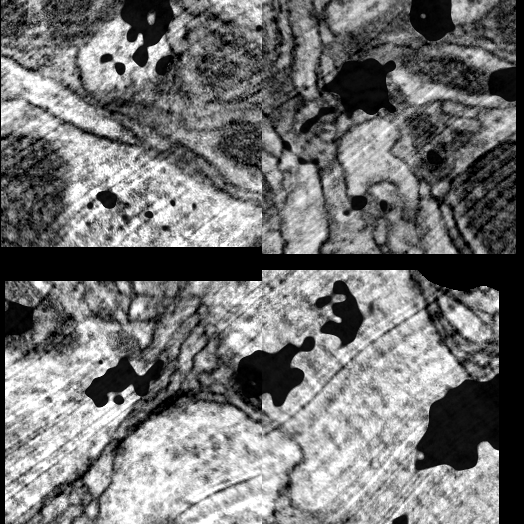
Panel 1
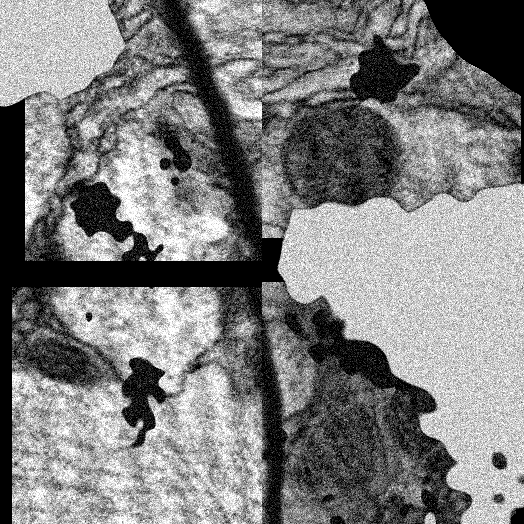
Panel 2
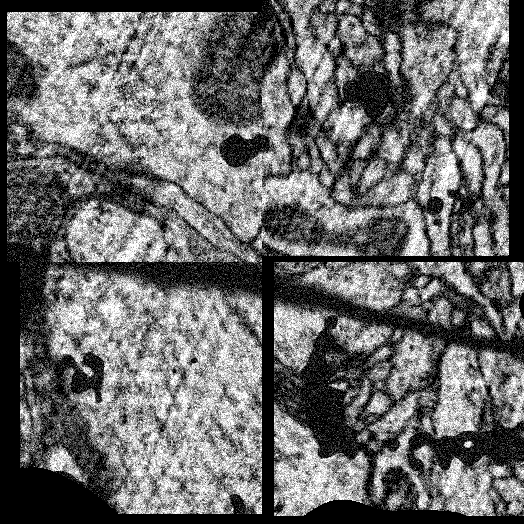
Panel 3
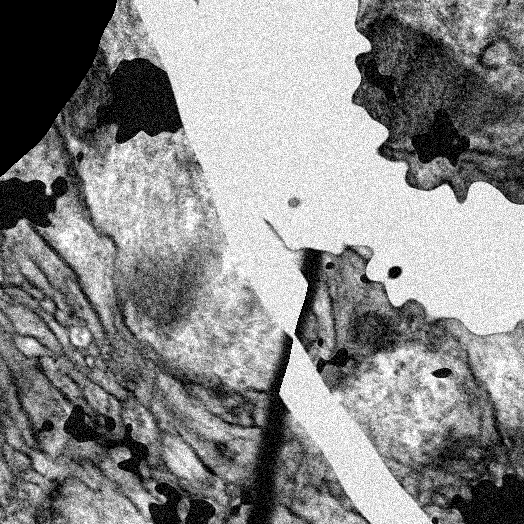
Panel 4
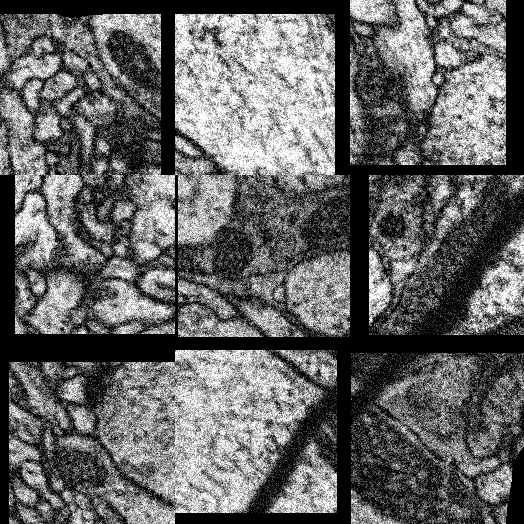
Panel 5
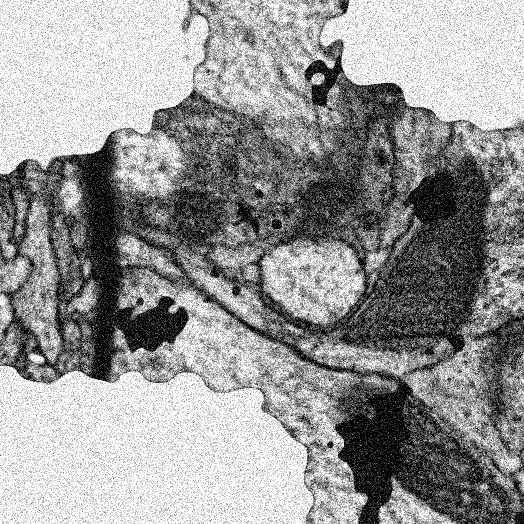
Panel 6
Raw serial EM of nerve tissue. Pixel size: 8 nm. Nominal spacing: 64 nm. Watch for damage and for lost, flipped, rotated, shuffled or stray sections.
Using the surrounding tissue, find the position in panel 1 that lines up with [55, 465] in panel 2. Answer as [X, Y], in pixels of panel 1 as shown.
[293, 314]

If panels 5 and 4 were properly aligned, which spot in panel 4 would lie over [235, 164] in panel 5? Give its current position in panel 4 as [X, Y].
[484, 361]

